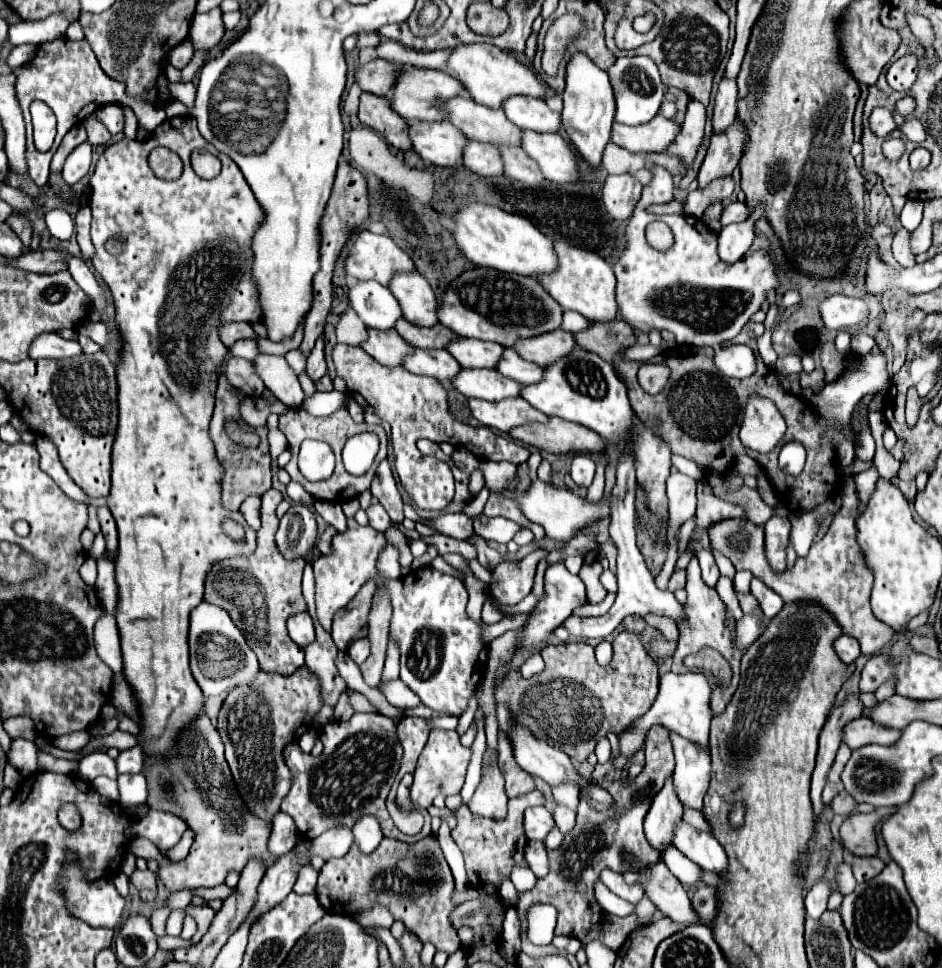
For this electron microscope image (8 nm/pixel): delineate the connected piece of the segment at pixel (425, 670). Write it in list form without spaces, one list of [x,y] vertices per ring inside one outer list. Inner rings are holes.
[[[421,567],[391,581],[389,593],[393,601],[389,635],[401,647],[399,678],[419,695],[423,705],[437,713],[459,717],[485,673],[483,653],[487,653],[487,645],[481,639],[481,623],[473,623],[465,613],[465,585],[453,575],[439,573],[433,567]]]

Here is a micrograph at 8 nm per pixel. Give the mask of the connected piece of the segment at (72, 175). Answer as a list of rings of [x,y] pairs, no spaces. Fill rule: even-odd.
[[[85,141],[85,143],[77,145],[65,161],[65,167],[63,167],[65,183],[67,185],[79,183],[87,175],[89,167],[91,167],[91,143]]]

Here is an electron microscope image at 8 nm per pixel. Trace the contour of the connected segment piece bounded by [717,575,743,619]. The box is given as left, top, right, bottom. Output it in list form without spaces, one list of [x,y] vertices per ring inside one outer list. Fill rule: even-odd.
[[[723,575],[723,577],[717,581],[717,593],[719,593],[719,597],[729,605],[733,617],[735,617],[735,619],[741,619],[741,617],[743,617],[743,611],[741,611],[741,607],[739,607],[739,601],[735,599],[733,579],[731,579],[731,577],[725,577],[725,575]]]

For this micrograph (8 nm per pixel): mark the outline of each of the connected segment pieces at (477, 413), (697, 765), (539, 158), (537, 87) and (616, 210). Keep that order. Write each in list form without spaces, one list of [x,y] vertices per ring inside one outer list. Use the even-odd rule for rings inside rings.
[[[511,397],[501,401],[467,399],[467,409],[479,423],[501,433],[507,433],[509,429],[531,421],[547,421],[547,415],[533,409],[523,397]]]
[[[669,731],[675,753],[675,789],[683,805],[703,809],[703,797],[711,777],[711,755],[707,747],[699,747],[675,731]]]
[[[523,129],[521,149],[539,165],[545,179],[557,183],[571,183],[577,179],[577,157],[559,133]]]
[[[471,43],[471,45],[457,45],[451,49],[447,59],[449,73],[461,81],[465,91],[471,95],[473,101],[499,109],[503,99],[509,95],[531,95],[543,97],[543,85],[537,81],[535,73],[519,63],[511,53],[501,51],[489,43]]]
[[[609,175],[603,187],[603,205],[605,211],[615,221],[627,221],[641,197],[641,183],[629,175]]]

